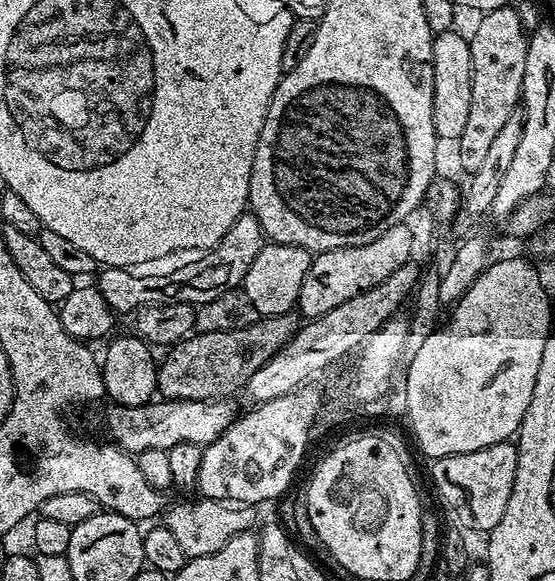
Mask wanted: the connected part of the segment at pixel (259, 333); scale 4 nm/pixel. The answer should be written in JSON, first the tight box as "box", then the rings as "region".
{"box":[157,314,299,400],"region":[[[289,314],[266,316],[243,329],[217,333],[197,332],[180,340],[164,353],[165,361],[163,359],[160,361],[157,370],[157,392],[167,400],[220,400],[232,397],[234,395],[232,392],[240,393],[251,378],[251,374],[255,374],[293,337],[299,327],[298,321],[293,321],[293,318]]]}

